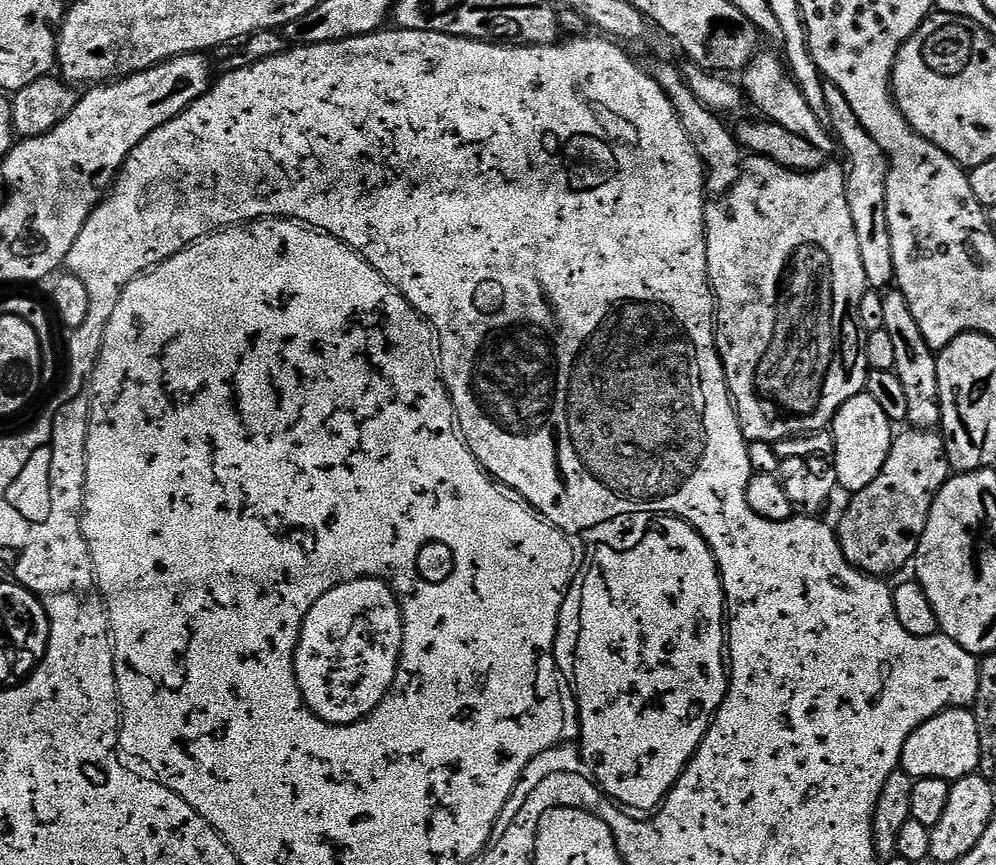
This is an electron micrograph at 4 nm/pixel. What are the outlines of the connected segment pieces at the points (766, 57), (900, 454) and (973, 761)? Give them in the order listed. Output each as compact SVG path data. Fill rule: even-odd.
M761 51L748 63L748 67L742 73L742 79L744 79L742 91L745 97L750 104L763 113L761 115L767 121L785 127L793 134L798 134L825 154L831 153L831 148L834 148L834 137L831 131L822 122L818 122L818 114L810 110L810 102L806 102L806 98L800 93L800 87L786 71L785 61L779 55L777 56Z
M909 427L895 437L892 449L874 482L855 493L838 524L842 554L860 572L877 578L891 577L891 572L913 563L930 506L938 490L950 479L944 437L939 431Z
M948 707L926 721L906 742L900 755L900 768L916 780L942 778L955 782L971 776L980 766L980 735L975 711L967 707Z

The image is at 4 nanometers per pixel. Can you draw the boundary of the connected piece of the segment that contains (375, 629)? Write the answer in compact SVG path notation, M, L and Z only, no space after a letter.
M360 577L318 598L303 620L295 652L295 678L311 713L327 724L348 725L373 712L396 677L404 626L400 601L384 580Z

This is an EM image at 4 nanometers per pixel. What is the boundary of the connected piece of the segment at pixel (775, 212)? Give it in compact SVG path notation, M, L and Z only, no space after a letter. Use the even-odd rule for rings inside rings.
M749 155L743 161L738 182L725 196L713 199L704 209L706 230L706 258L708 281L714 293L714 323L716 326L716 349L728 380L728 393L736 405L736 417L745 440L775 445L776 440L788 440L803 432L820 432L831 425L842 402L850 402L858 393L865 391L868 382L868 359L864 349L865 337L860 327L860 303L869 287L859 254L858 237L850 207L846 202L846 172L831 162L825 162L811 172L792 171L771 160L769 156Z

